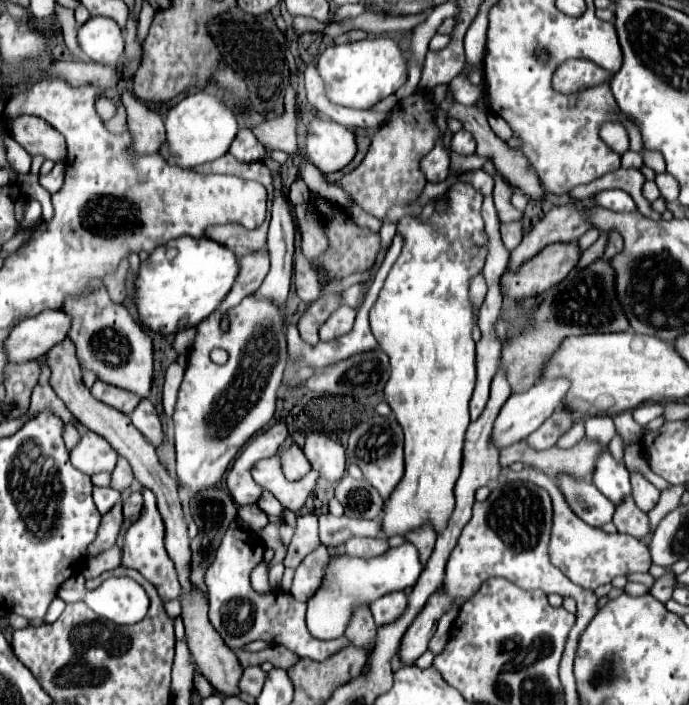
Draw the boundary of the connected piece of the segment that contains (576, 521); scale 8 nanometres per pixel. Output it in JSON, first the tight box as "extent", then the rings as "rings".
{"extent":[519,467,651,591],"rings":[[[525,467],[519,473],[521,479],[531,481],[543,489],[549,491],[553,499],[553,529],[551,529],[551,543],[549,543],[549,557],[555,567],[559,567],[575,585],[583,589],[595,591],[599,585],[611,583],[617,575],[631,575],[631,573],[645,573],[651,567],[651,557],[649,549],[645,547],[643,541],[637,541],[629,535],[623,533],[605,533],[603,529],[593,529],[591,525],[585,525],[573,509],[567,505],[559,485],[551,479],[545,477],[543,473]]]}

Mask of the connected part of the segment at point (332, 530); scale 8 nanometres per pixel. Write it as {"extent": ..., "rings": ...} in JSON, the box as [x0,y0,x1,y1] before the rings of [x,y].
{"extent":[319,515,381,547],"rings":[[[319,515],[319,539],[325,547],[341,547],[351,537],[379,537],[381,531],[381,521]]]}

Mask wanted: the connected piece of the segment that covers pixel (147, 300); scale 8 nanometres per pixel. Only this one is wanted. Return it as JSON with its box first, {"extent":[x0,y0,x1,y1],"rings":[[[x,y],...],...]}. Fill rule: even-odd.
{"extent":[135,237,239,333],"rings":[[[179,237],[163,247],[157,247],[137,277],[135,303],[141,321],[159,333],[179,333],[197,327],[207,319],[227,297],[239,275],[239,259],[225,245],[207,237]]]}

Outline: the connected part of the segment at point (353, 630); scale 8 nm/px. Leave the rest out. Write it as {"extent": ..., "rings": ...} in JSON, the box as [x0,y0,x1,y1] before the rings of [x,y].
{"extent":[345,605,377,647],"rings":[[[359,605],[359,607],[353,609],[353,615],[351,615],[351,621],[347,625],[345,637],[351,643],[359,645],[359,647],[365,647],[365,645],[373,645],[375,643],[377,627],[375,627],[373,615],[369,613],[367,605]]]}

